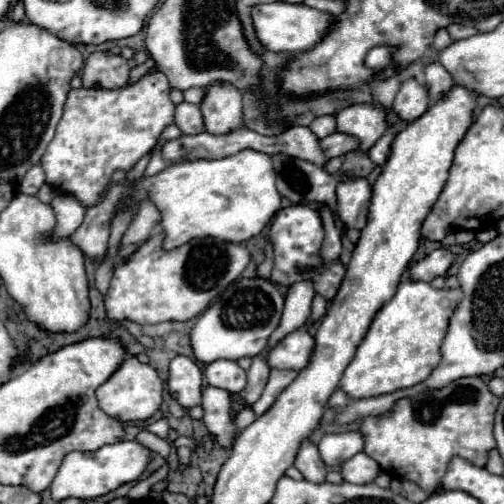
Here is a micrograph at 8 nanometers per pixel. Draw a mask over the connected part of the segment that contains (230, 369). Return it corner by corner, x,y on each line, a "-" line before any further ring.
229,359
213,361
205,367
205,379
209,385
225,389
229,393
241,393
247,385
247,373

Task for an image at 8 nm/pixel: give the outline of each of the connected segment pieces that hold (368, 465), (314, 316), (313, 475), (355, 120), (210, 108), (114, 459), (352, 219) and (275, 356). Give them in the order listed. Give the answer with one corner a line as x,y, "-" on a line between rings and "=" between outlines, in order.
357,453
355,457
351,457
347,463
343,463
343,469
341,469
343,479
357,485
373,483
379,473
381,473
379,463
375,463
375,459
371,459
365,453
=
316,294
312,303
312,312
309,319
306,321
304,327
309,328
308,326
313,325
323,317
326,313
327,300
321,295
=
305,439
301,443
301,449
295,457
295,463
293,463
307,481
313,481
313,483
323,483
325,481
325,475
327,475
327,469
319,457
319,451
317,451
317,445
311,441
311,439
=
351,105
337,113
337,131
351,135
359,141
355,149
361,155
367,155
369,149
383,137
387,131
385,111
371,105
=
223,83
209,87
201,103
205,131
211,135
225,135
237,127
243,127
241,97
243,95
235,91
235,87
223,87
=
119,441
113,445
103,445
93,453
73,451
71,455
65,455
63,465
59,467
59,473
53,479
49,491
55,501
63,501
69,497
95,499
121,487
123,483
139,479
147,463
149,463
149,451
137,441
=
345,179
337,185
339,219
349,229
363,229
369,219
373,189
367,179
=
297,329
289,333
277,347
267,355
269,367
275,369
293,369
303,371
309,365
311,353
315,347
315,339
307,329

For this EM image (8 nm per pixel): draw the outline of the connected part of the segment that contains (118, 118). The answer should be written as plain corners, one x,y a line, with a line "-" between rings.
161,71
145,75
123,89
73,89
55,137
41,159
45,179
53,189
73,195
85,207
95,205
111,173
131,169
143,155
151,153
163,129
171,123
175,123
175,103
169,97
169,83

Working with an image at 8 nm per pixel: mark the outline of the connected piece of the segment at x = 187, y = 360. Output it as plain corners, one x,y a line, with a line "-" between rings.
179,355
171,361
167,389
185,409
201,405
203,373
191,357

